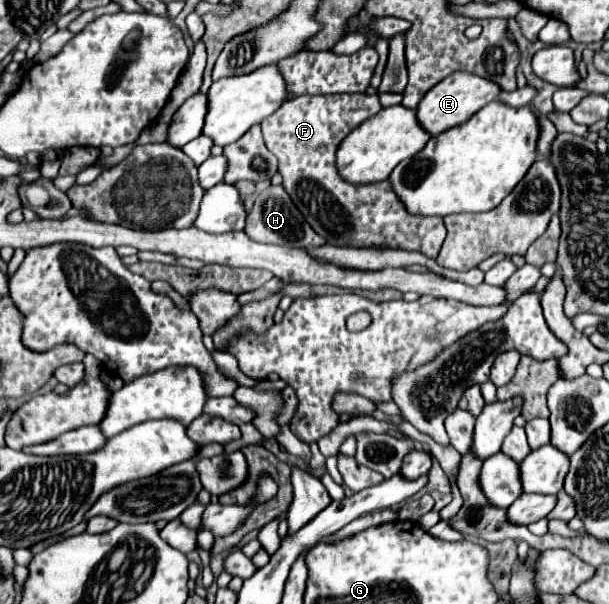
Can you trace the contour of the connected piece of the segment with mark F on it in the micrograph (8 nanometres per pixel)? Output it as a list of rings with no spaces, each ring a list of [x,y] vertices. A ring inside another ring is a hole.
[[[301,95],[285,101],[273,117],[267,117],[261,123],[263,141],[279,159],[283,189],[303,213],[305,221],[315,229],[315,233],[325,237],[327,243],[353,247],[399,247],[419,251],[435,259],[447,233],[443,217],[411,215],[387,179],[355,185],[341,179],[337,173],[335,151],[339,149],[339,143],[357,125],[379,111],[381,103],[377,95]]]

